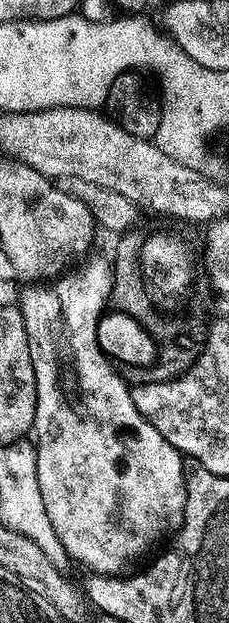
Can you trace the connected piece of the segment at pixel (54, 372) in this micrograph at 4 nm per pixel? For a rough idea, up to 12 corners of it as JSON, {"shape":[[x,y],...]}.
{"shape":[[111,267],[26,314],[56,536],[118,576],[181,527],[184,458],[97,343]]}

